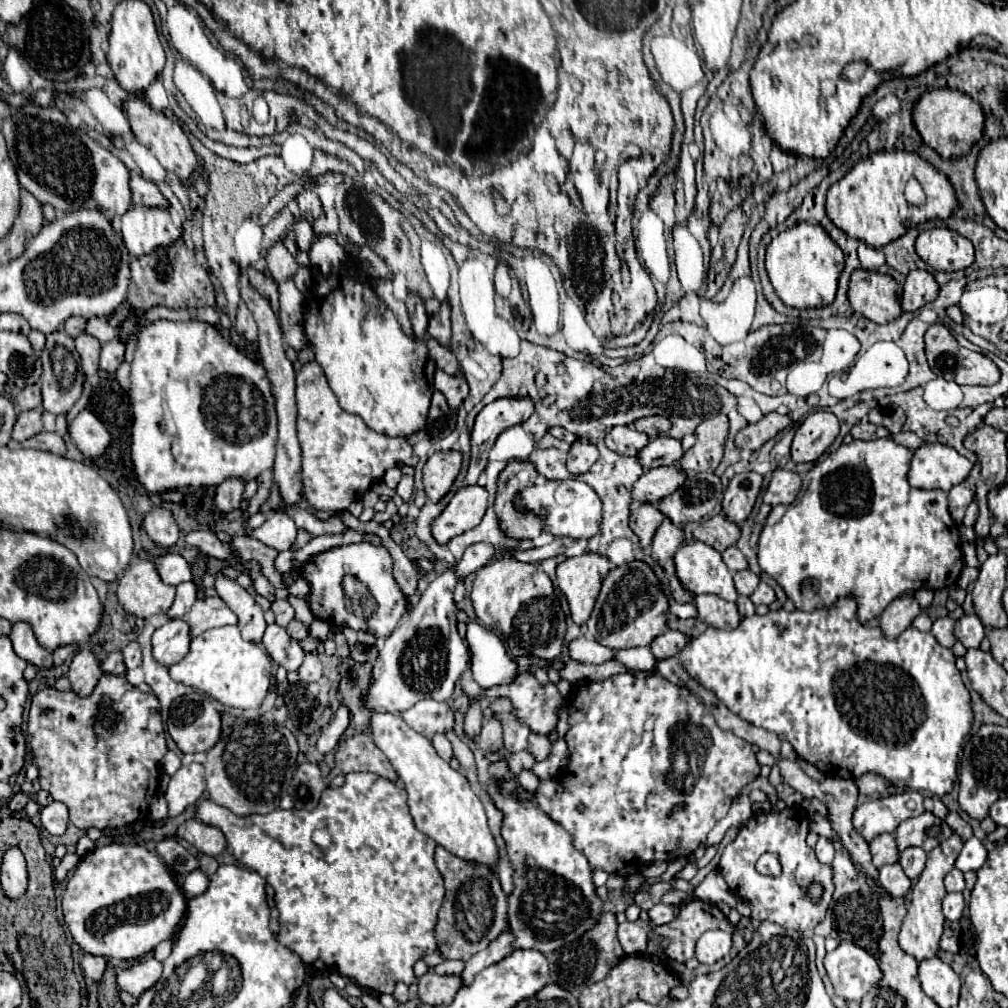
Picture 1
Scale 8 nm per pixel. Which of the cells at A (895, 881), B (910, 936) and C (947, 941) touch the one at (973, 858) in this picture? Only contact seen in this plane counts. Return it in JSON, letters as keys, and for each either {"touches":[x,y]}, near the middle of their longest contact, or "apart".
{"A":"apart","B":{"touches":[958,854]},"C":"apart"}

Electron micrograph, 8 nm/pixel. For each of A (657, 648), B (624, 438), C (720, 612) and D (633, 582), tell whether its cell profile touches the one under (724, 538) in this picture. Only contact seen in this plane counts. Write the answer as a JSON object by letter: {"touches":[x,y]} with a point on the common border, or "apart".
{"A":"apart","B":"apart","C":"apart","D":"apart"}

